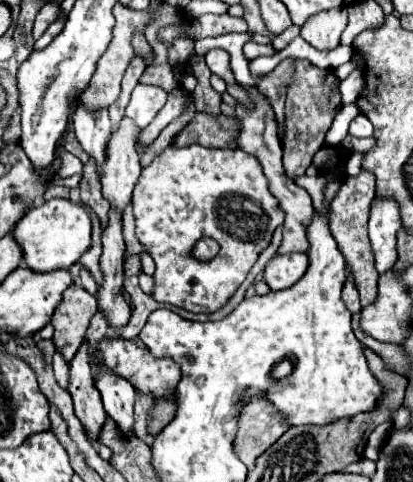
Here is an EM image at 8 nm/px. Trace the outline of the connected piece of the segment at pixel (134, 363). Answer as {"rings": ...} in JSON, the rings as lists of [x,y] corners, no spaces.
{"rings":[[[121,337],[103,339],[95,351],[101,353],[101,359],[109,369],[113,369],[117,375],[129,379],[131,385],[141,393],[151,393],[153,397],[163,397],[163,395],[175,391],[175,387],[179,383],[179,377],[181,377],[179,365],[175,365],[171,359],[157,359],[149,351],[137,347],[135,343],[131,343],[127,339],[121,339]]]}

